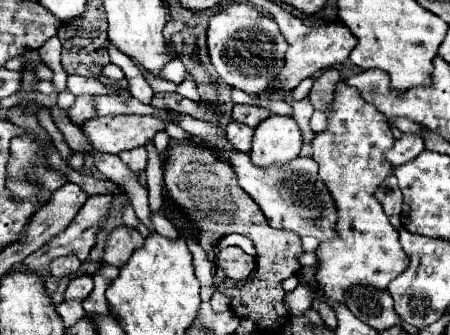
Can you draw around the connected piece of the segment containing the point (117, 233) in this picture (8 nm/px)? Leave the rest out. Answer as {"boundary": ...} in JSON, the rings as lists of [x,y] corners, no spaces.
{"boundary":[[[125,225],[115,227],[107,237],[107,243],[103,249],[103,261],[107,265],[121,267],[127,261],[127,257],[133,253],[133,249],[141,247],[141,241],[143,237],[139,235],[137,229],[125,227]]]}

